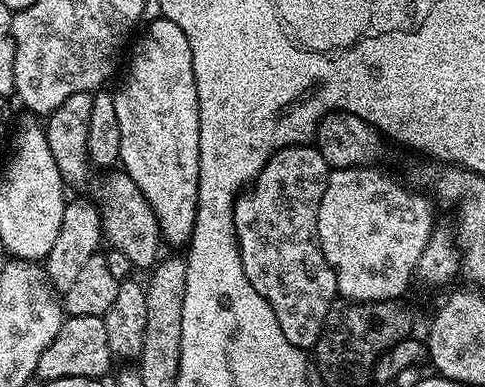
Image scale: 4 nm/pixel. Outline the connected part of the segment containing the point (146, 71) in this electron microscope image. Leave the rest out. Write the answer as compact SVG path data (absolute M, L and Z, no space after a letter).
M163 18L149 19L143 25L144 33L132 48L128 69L120 89L114 92L114 114L118 118L118 130L122 138L120 164L123 171L142 190L146 202L158 218L163 243L187 245L196 225L198 206L198 178L200 177L200 111L198 110L198 90L194 82L194 66L190 54L190 42L186 34L174 22Z

